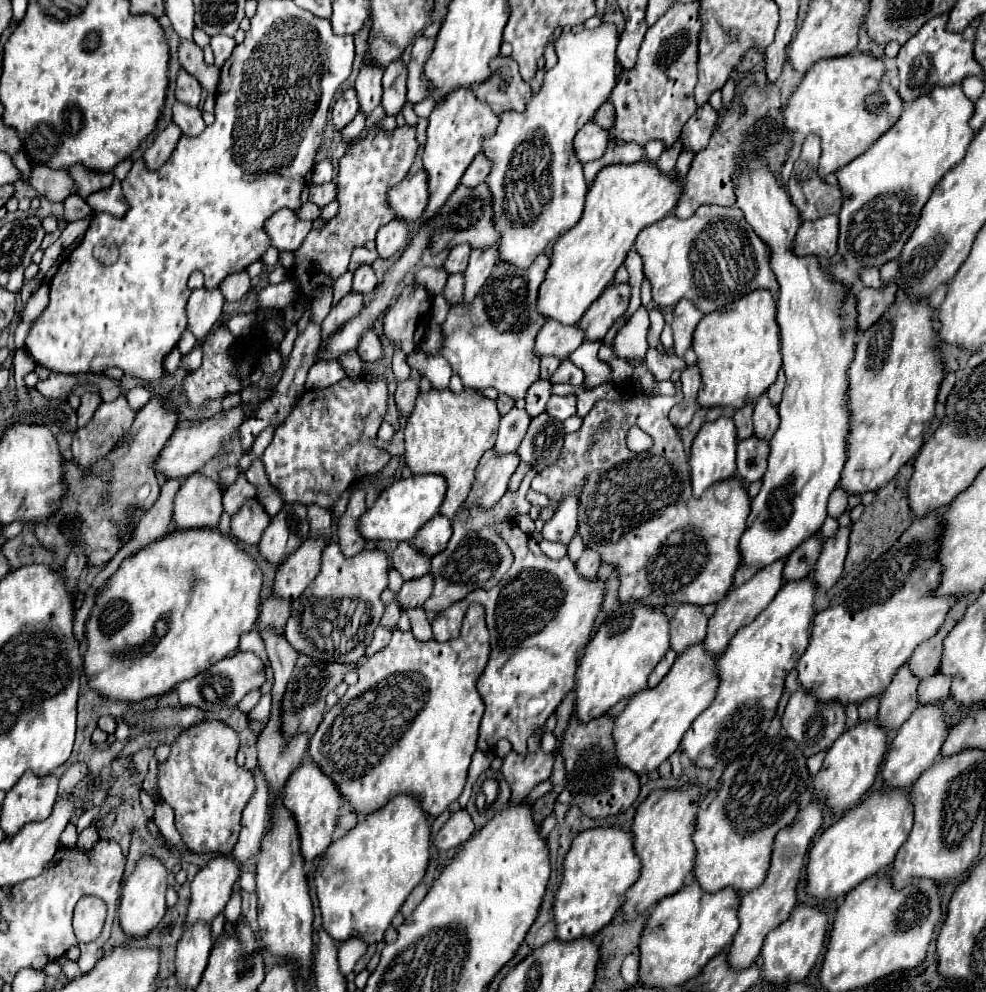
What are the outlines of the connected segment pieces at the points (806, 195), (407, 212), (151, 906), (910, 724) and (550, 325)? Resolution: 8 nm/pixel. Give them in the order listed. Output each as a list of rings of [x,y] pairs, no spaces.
[[[808,135],[806,141],[804,141],[804,145],[802,145],[802,153],[800,153],[800,157],[798,157],[796,165],[794,165],[792,179],[790,179],[790,183],[788,183],[792,203],[796,205],[796,209],[798,209],[802,221],[814,221],[814,219],[818,219],[818,217],[826,217],[826,215],[830,215],[830,213],[838,213],[840,207],[842,207],[842,191],[840,191],[840,187],[838,187],[838,185],[828,185],[828,183],[824,183],[824,179],[820,179],[818,173],[816,173],[820,156],[820,139],[818,139],[816,135]]]
[[[418,171],[410,179],[406,177],[386,193],[388,207],[394,211],[396,219],[402,219],[406,223],[412,223],[414,219],[418,219],[418,215],[422,215],[422,211],[426,209],[426,199],[428,183],[424,171]]]
[[[142,857],[134,869],[134,873],[128,877],[128,881],[122,885],[122,897],[120,897],[120,927],[130,937],[146,937],[164,917],[166,911],[166,867],[154,859],[154,857]]]
[[[922,705],[918,707],[906,723],[898,729],[890,751],[886,753],[886,761],[882,767],[882,777],[886,787],[892,789],[910,789],[910,785],[934,763],[934,759],[940,755],[942,743],[948,735],[948,727],[944,723],[944,713],[940,705]]]
[[[548,319],[536,337],[534,355],[536,357],[554,355],[560,361],[564,361],[580,345],[582,345],[582,331],[576,325],[566,327],[562,323],[554,323],[552,319]]]

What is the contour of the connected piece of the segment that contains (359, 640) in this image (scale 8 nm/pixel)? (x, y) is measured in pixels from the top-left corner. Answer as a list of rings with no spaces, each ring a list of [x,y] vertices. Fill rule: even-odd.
[[[332,541],[322,551],[322,569],[314,583],[306,587],[306,591],[292,603],[292,613],[286,623],[286,639],[288,643],[304,655],[310,655],[318,661],[330,663],[356,663],[366,645],[372,641],[374,629],[380,625],[380,617],[384,611],[384,603],[380,603],[380,593],[388,585],[388,559],[384,551],[360,551],[354,557],[344,557],[338,543]]]

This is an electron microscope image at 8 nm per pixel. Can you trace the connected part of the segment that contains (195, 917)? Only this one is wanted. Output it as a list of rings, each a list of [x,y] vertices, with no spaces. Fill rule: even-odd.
[[[216,857],[198,871],[190,885],[192,899],[184,919],[184,929],[190,929],[198,921],[210,925],[214,917],[224,911],[238,873],[240,869],[232,857]]]

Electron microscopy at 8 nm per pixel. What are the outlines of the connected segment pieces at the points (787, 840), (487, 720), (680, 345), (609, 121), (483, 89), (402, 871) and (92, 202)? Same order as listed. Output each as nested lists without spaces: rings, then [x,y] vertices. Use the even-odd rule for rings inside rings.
[[[812,801],[810,805],[800,809],[800,813],[796,815],[794,823],[788,829],[778,831],[778,835],[774,839],[770,869],[768,869],[764,883],[740,899],[740,909],[738,909],[740,929],[728,949],[728,963],[732,969],[746,969],[752,963],[756,963],[762,943],[764,943],[764,937],[790,917],[790,911],[796,905],[796,885],[800,879],[800,871],[804,867],[804,857],[808,853],[812,837],[816,835],[816,831],[822,825],[822,819],[824,819],[822,803]]]
[[[510,519],[496,521],[496,533],[512,551],[512,567],[490,591],[474,591],[466,599],[440,611],[432,621],[432,639],[438,642],[456,639],[468,605],[480,603],[484,607],[492,651],[486,669],[476,681],[478,693],[486,703],[478,749],[490,751],[498,739],[508,739],[512,751],[526,755],[528,737],[544,727],[564,695],[574,687],[578,651],[592,635],[594,619],[604,597],[604,583],[582,579],[568,557],[560,561],[548,559],[532,535],[522,533]]]
[[[682,299],[674,307],[674,321],[672,321],[674,345],[672,347],[674,347],[674,353],[678,357],[684,357],[686,349],[690,349],[692,333],[694,333],[700,319],[702,319],[702,313],[688,299]]]
[[[606,101],[594,115],[594,123],[598,123],[602,129],[610,129],[614,125],[614,107],[610,101]]]
[[[496,59],[494,61],[494,75],[486,81],[480,83],[478,87],[472,87],[472,91],[476,93],[476,97],[480,101],[484,101],[496,115],[500,115],[502,111],[524,111],[526,101],[532,97],[532,89],[530,85],[520,77],[518,65],[514,63],[514,59]],[[508,65],[508,73],[512,73],[512,79],[506,79],[504,67]]]
[[[398,795],[382,811],[366,815],[342,839],[334,841],[320,859],[314,875],[322,925],[336,941],[350,937],[380,943],[402,903],[422,881],[430,861],[430,825],[416,799]]]
[[[118,179],[112,183],[112,187],[96,191],[94,195],[90,195],[86,199],[86,203],[92,207],[94,215],[106,211],[106,213],[110,213],[114,217],[124,217],[126,211],[128,211],[128,201],[126,201],[126,197],[122,193],[122,185],[120,185]]]

